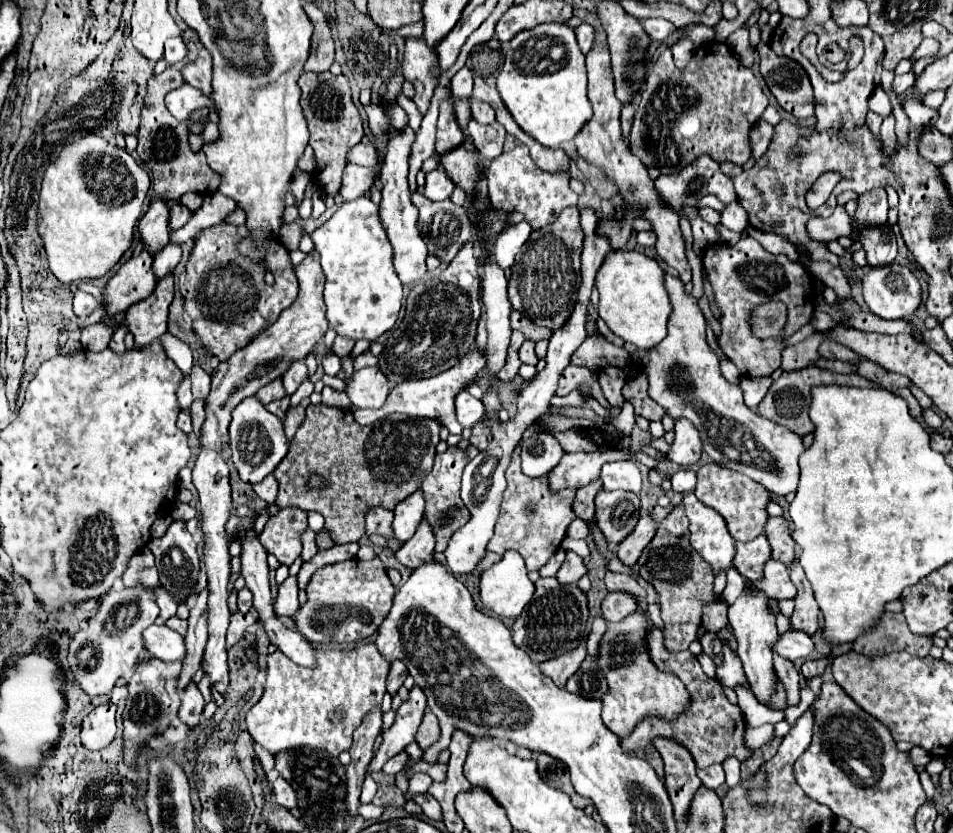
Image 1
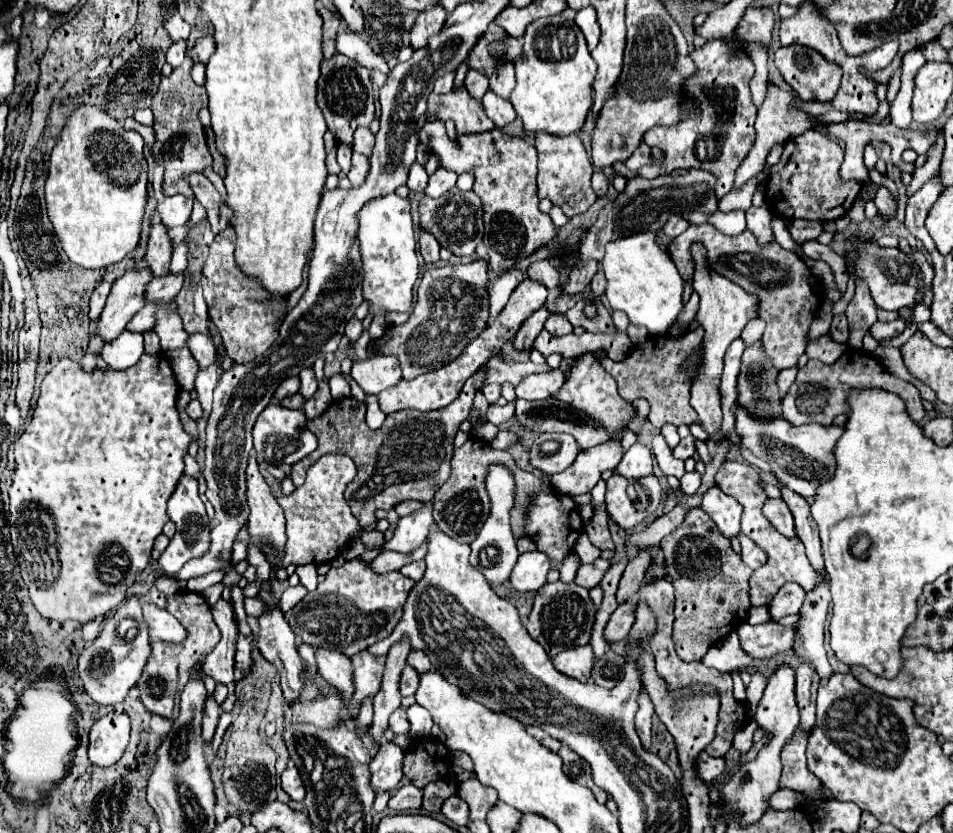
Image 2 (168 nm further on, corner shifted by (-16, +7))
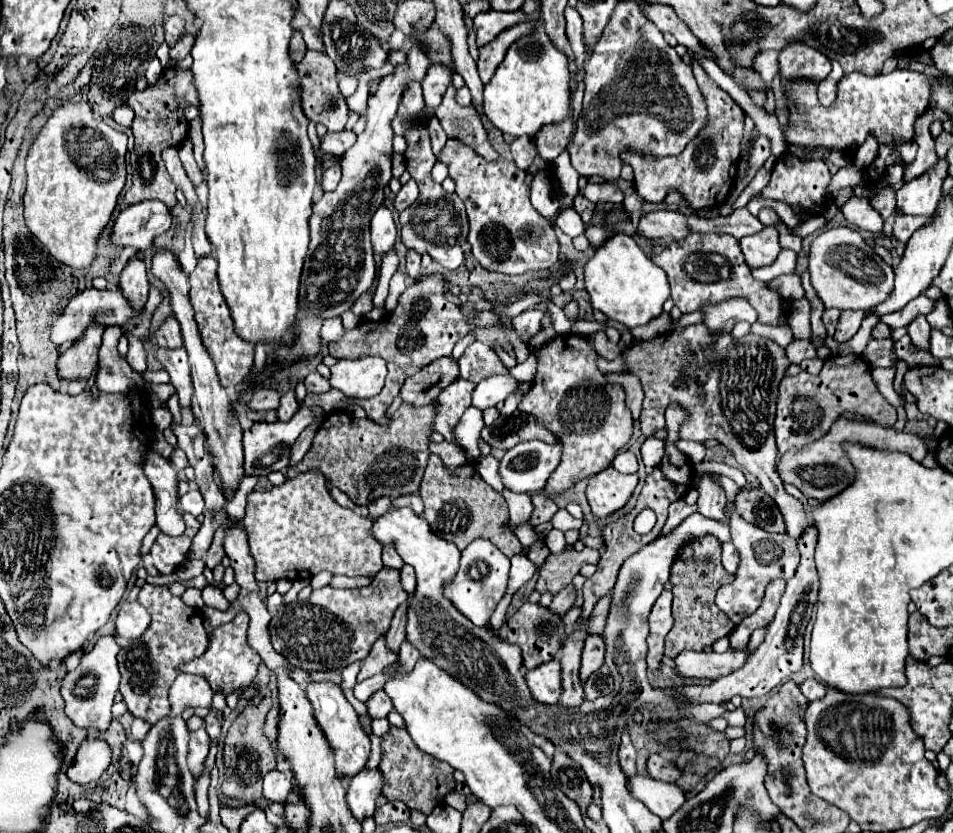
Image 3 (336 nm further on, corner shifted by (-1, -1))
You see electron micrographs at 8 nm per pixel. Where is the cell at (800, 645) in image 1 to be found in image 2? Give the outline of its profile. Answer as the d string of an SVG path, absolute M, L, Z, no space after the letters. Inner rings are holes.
M742 624L738 628L738 636L742 642L742 648L752 658L770 658L780 652L792 650L794 638L796 638L796 626L782 626L782 624L760 624L750 626Z

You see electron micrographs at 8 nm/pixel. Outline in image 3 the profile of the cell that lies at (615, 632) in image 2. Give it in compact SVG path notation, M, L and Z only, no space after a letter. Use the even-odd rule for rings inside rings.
M587 636L585 646L583 646L583 654L581 654L581 670L579 670L581 682L585 682L595 670L601 668L603 658L605 658L603 638L601 636Z

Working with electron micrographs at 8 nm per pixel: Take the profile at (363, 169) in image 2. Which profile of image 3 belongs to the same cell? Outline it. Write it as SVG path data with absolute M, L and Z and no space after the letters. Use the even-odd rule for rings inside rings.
M333 166L333 168L327 168L323 170L323 178L321 178L321 188L323 192L329 192L329 190L335 190L337 184L341 180L341 166Z

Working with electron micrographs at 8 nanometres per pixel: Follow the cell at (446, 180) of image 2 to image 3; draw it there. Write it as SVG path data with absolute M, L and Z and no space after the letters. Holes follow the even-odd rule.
M409 180L407 184L401 186L401 190L395 194L395 200L393 200L393 206L397 212L403 212L405 208L409 208L419 196L419 188L417 188L417 182L415 180Z

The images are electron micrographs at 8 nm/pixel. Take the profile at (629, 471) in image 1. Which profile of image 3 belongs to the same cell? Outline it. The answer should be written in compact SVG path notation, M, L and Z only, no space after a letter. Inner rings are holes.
M629 450L619 452L619 454L615 456L615 460L613 460L613 468L619 470L619 472L623 472L623 474L637 472L637 458L635 458L635 454L629 452Z

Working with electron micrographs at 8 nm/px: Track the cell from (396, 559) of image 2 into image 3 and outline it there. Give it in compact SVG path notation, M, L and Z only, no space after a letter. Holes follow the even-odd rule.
M333 576L329 586L331 588L361 588L361 586L369 586L371 578L347 578L347 576Z

